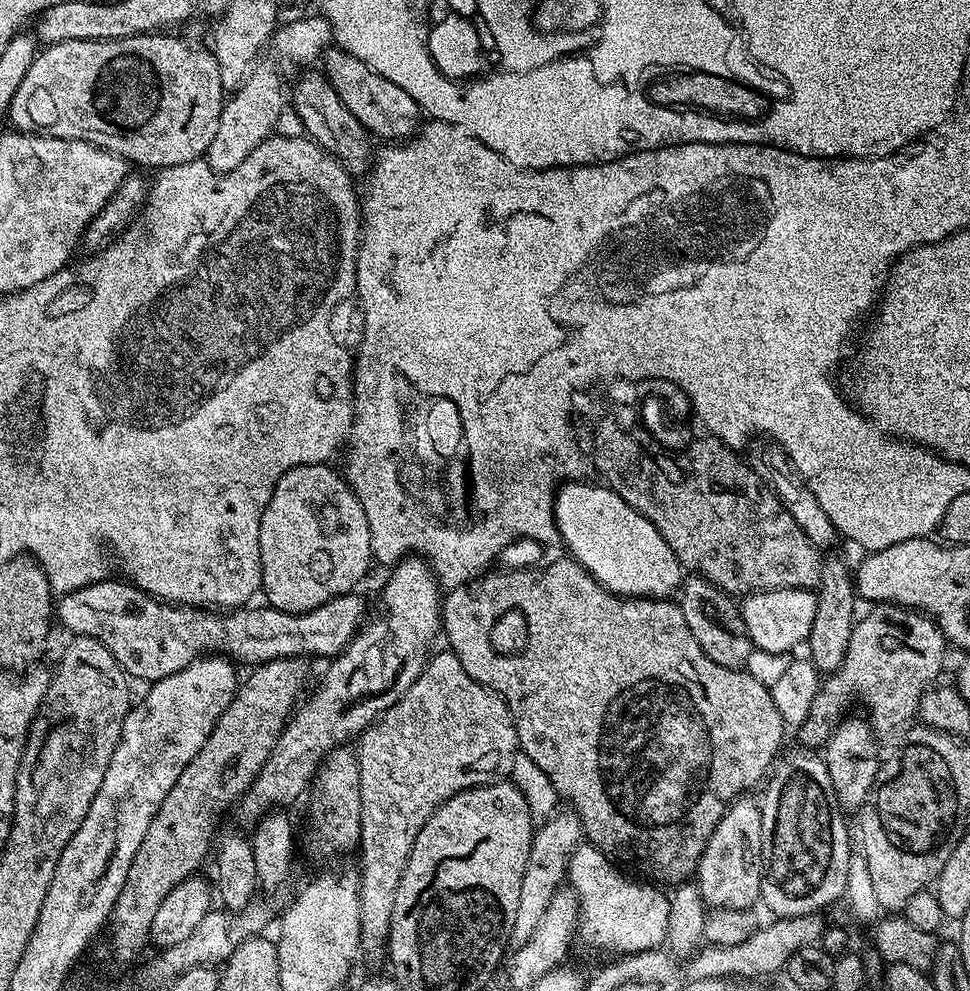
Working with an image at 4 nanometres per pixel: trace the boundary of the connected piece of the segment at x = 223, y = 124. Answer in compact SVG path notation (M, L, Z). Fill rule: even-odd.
M257 67L252 71L244 85L229 95L224 101L222 118L218 122L218 134L214 134L214 142L210 142L206 159L215 172L233 172L242 166L246 158L264 140L277 131L276 123L280 120L290 96L284 93L284 80L276 68Z

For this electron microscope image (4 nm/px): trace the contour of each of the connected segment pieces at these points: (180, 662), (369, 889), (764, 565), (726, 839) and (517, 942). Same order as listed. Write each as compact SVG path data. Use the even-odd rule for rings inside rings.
M105 578L82 590L61 595L54 616L59 627L61 624L73 637L89 636L102 642L102 646L114 654L120 669L134 680L148 684L161 680L207 654L219 654L255 666L312 654L335 658L346 649L336 644L336 632L332 632L332 640L328 640L328 632L324 632L324 604L303 613L278 611L271 606L260 610L213 612L172 605L157 600L131 582L112 579Z
M443 650L431 657L428 663L420 672L420 677L386 710L374 721L365 732L358 738L358 745L355 749L356 761L358 762L358 778L360 779L360 864L358 871L360 874L360 901L358 902L358 914L360 915L360 952L372 964L384 964L386 960L386 949L388 947L388 935L390 934L390 918L394 914L394 894L398 890L398 882L402 882L402 870L406 870L406 862L422 826L439 808L452 796L466 791L468 788L478 788L482 784L500 782L505 779L512 771L512 763L518 751L516 742L516 724L512 721L512 715L508 709L508 703L499 694L491 692L490 689L482 687L458 662L458 658L451 650Z
M708 440L708 444L700 444L700 448L696 448L696 452L692 452L692 456L684 456L682 460L682 494L624 494L622 498L630 506L634 506L634 510L638 510L638 514L642 514L649 522L658 530L658 534L662 534L662 538L666 538L666 546L670 546L670 550L674 550L674 554L678 558L681 569L687 570L689 573L704 576L711 584L716 584L722 591L731 594L736 598L751 596L753 592L773 592L774 590L782 590L783 588L806 588L815 589L820 582L820 566L822 563L821 549L815 548L810 542L810 538L806 538L806 534L802 534L802 530L798 530L798 522L794 522L794 518L790 518L790 514L786 510L786 506L782 506L782 502L768 488L767 484L760 479L752 468L751 463L747 459L740 457L741 453L735 448L728 448L720 440ZM710 456L716 456L718 464L720 464L720 474L722 476L732 476L738 484L744 484L742 488L746 490L706 490L706 466L710 466Z
M741 798L726 810L710 842L706 842L706 850L702 854L700 864L696 868L694 880L700 887L701 897L709 909L729 908L730 910L751 909L752 903L760 900L760 883L764 877L764 855L762 854L762 822L760 821L759 803L752 798Z
M571 810L557 811L556 815L541 823L535 831L530 846L530 858L526 858L526 871L522 873L522 890L518 897L518 911L514 917L514 930L510 930L510 938L508 939L508 943L513 949L526 946L526 942L530 942L530 938L534 938L534 932L538 930L538 926L542 926L542 918L546 918L546 910L550 906L550 902L557 892L561 891L562 885L565 883L570 858L584 839L584 827L580 824L580 819L576 817L575 812Z

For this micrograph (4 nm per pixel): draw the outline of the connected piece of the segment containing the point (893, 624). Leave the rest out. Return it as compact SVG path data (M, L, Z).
M877 603L873 608L876 609L873 610L872 616L861 615L852 625L850 646L842 666L838 666L838 670L831 673L819 685L817 696L810 706L808 720L799 725L798 732L808 744L817 744L817 746L827 744L828 739L832 737L832 729L845 719L847 712L844 711L855 700L861 700L868 707L866 716L873 729L889 728L892 734L899 733L909 723L907 720L911 716L913 719L919 713L920 699L937 683L936 675L940 676L943 673L942 656L946 641L942 630L932 621L931 616L925 616L914 608L901 608L898 604Z

